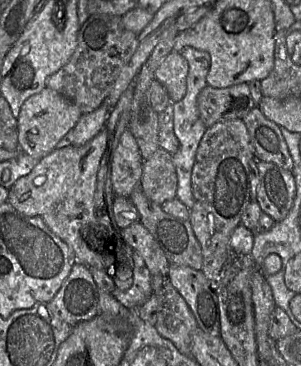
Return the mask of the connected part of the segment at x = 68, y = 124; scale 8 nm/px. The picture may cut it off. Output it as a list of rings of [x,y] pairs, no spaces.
[[[45,87],[30,96],[22,104],[17,119],[17,141],[19,151],[41,159],[53,151],[58,142],[76,125],[81,118],[79,107],[60,93]]]

